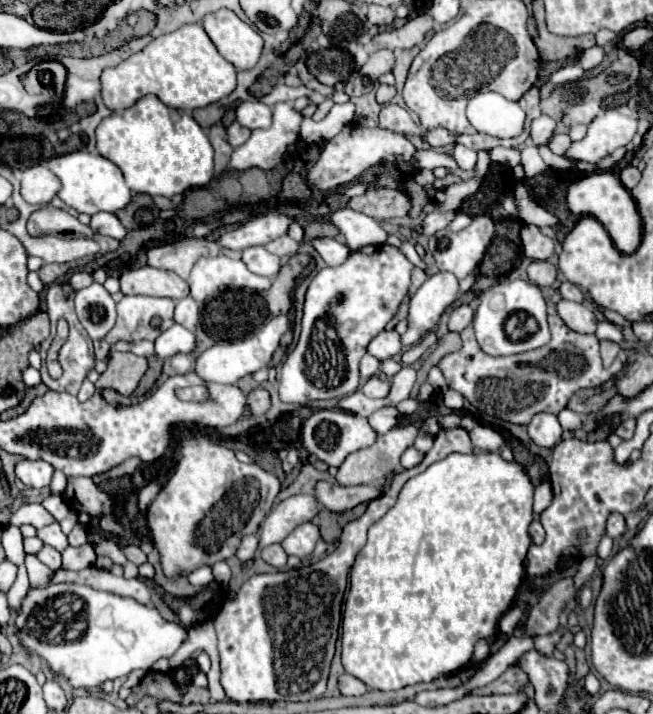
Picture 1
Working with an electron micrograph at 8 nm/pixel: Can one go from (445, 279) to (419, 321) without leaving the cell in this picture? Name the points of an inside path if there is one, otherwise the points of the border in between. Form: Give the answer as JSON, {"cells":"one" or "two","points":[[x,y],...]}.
{"cells":"one","points":[[431,296]]}

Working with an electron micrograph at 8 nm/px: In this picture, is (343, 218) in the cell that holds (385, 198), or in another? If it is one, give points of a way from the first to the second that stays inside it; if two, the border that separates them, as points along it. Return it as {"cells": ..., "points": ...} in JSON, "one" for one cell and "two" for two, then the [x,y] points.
{"cells":"two","points":[[347,205],[354,211],[359,211],[368,217],[372,217],[372,219],[377,219],[379,222],[384,223]]}

